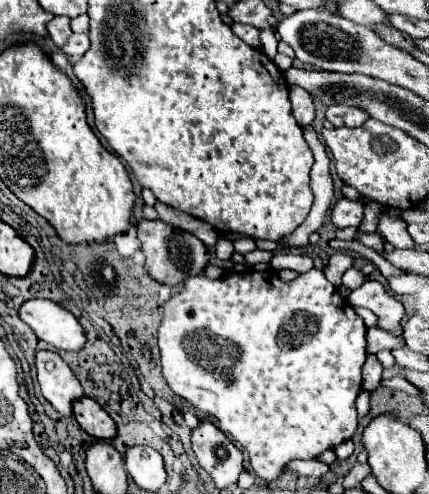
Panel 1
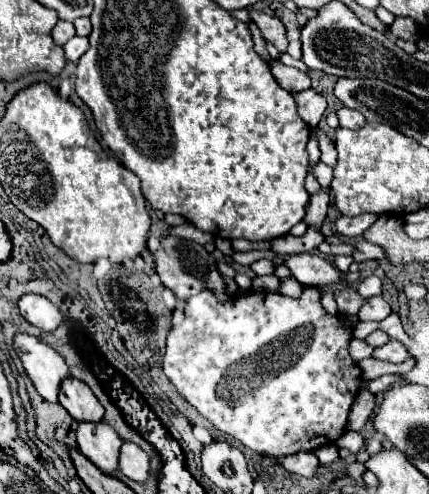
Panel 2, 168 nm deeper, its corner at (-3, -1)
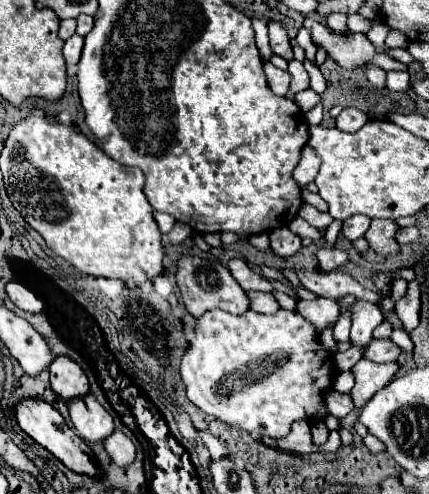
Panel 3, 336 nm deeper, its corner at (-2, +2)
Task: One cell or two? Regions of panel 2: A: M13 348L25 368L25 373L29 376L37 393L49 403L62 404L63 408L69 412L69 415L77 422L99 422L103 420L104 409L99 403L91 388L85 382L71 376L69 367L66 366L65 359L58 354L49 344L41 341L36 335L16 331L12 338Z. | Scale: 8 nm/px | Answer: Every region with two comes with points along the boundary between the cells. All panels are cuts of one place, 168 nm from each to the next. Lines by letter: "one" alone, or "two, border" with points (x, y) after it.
A: two, border (70, 376), (66, 376), (59, 384), (57, 390), (58, 402)

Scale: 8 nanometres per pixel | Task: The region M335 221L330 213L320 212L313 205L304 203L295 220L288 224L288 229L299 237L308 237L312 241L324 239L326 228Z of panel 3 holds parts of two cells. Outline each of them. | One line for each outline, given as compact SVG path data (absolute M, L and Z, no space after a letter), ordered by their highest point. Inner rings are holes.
M304 203L302 207L300 207L298 216L304 219L304 221L307 221L310 226L322 232L326 232L326 228L335 221L329 212L322 213L316 209L316 207L313 207L313 205L308 205L308 203Z
M296 216L295 220L288 224L288 229L292 231L295 235L299 235L299 237L308 237L312 239L312 241L320 241L320 239L324 239L325 232L322 232L315 227L310 226L307 221L301 219L301 217Z

